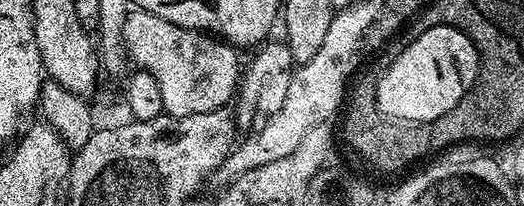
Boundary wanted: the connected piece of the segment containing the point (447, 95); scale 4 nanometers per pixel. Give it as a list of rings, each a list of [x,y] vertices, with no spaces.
[[[451,25],[424,28],[374,82],[375,102],[384,117],[397,121],[432,121],[445,115],[479,80],[480,56],[477,47],[461,29]]]

